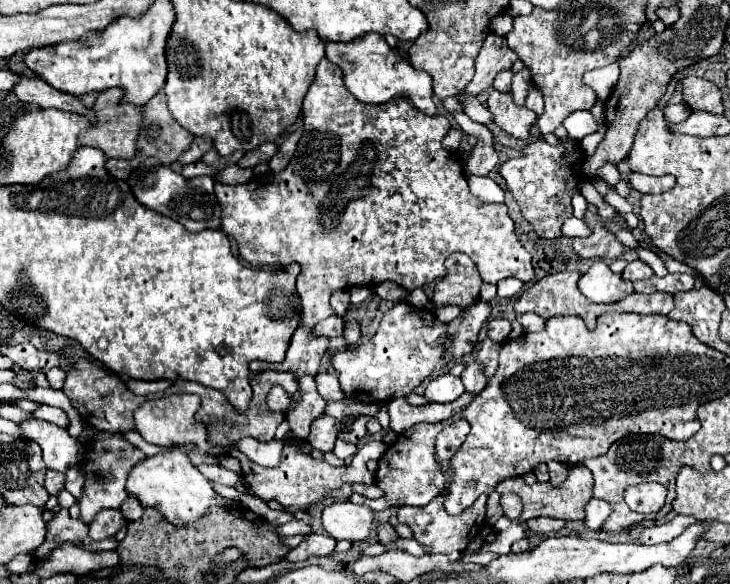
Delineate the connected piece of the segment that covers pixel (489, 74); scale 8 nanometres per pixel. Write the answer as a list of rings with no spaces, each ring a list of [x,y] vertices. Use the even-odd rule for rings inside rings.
[[[488,34],[484,40],[478,58],[476,58],[476,74],[472,82],[466,86],[464,94],[480,94],[482,90],[490,88],[496,74],[502,70],[510,70],[512,64],[516,62],[516,52],[512,52],[506,44],[506,38]]]

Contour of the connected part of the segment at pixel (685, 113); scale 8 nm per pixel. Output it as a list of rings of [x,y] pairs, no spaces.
[[[674,104],[674,106],[666,106],[666,108],[664,108],[664,118],[666,118],[666,122],[670,122],[670,124],[684,122],[688,116],[690,116],[690,110],[688,110],[684,104]]]

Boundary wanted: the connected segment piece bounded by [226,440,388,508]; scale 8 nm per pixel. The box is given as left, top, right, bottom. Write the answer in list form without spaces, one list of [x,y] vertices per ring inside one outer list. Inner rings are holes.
[[[368,440],[360,450],[358,454],[354,456],[354,464],[348,464],[348,466],[342,466],[342,468],[334,468],[330,464],[326,464],[326,460],[322,458],[322,454],[312,448],[308,444],[308,452],[304,446],[284,446],[284,458],[282,458],[282,464],[278,468],[264,468],[264,466],[258,466],[256,462],[252,462],[250,458],[246,458],[240,450],[236,450],[232,446],[232,442],[226,444],[228,448],[228,454],[238,458],[242,462],[242,472],[244,472],[244,482],[248,484],[250,490],[254,490],[254,494],[262,500],[276,500],[278,504],[282,504],[284,508],[290,508],[290,506],[302,506],[302,508],[308,508],[308,506],[314,506],[318,504],[326,494],[342,488],[344,484],[354,484],[354,482],[364,482],[364,484],[372,484],[374,482],[374,476],[368,472],[366,468],[366,462],[372,458],[372,460],[380,460],[386,452],[388,446],[384,446],[382,440]]]

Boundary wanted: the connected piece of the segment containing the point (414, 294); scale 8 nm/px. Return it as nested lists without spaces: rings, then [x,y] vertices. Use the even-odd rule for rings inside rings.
[[[414,288],[414,290],[410,290],[410,294],[408,294],[408,302],[410,302],[412,306],[416,306],[416,308],[432,308],[432,304],[430,304],[430,300],[426,298],[426,294],[424,294],[422,288]]]

